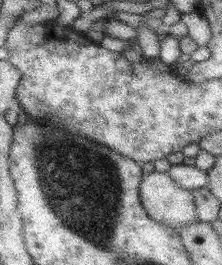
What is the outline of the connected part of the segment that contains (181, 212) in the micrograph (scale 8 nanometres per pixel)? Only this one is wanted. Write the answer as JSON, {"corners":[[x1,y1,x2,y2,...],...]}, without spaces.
{"corners":[[167,172,142,174,139,201,146,214,164,226,177,229,199,222,192,190,179,187]]}

